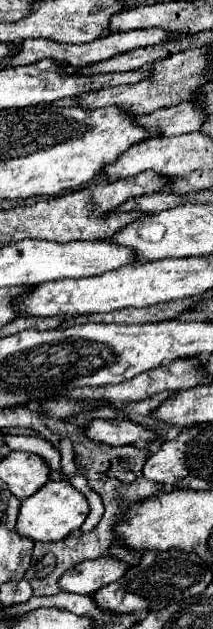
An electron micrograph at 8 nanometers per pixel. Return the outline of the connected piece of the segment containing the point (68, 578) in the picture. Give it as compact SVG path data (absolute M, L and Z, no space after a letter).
M98 557L98 559L82 561L74 569L62 575L60 587L62 591L92 595L100 587L118 581L118 577L124 577L124 573L128 573L130 567L132 567L130 563L118 561L116 557Z

